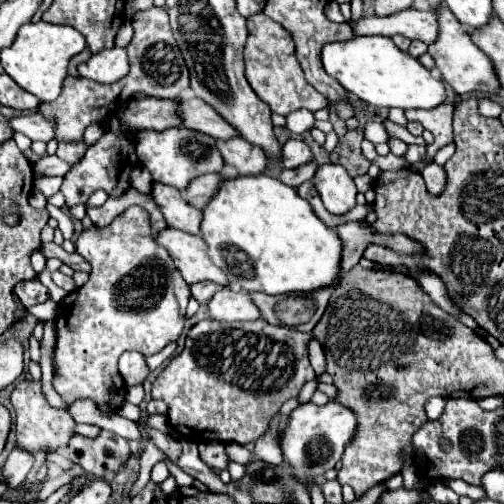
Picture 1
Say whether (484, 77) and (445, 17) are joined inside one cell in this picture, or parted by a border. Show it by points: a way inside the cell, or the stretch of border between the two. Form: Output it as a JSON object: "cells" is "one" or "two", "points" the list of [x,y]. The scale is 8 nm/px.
{"cells":"one","points":[[447,26]]}

